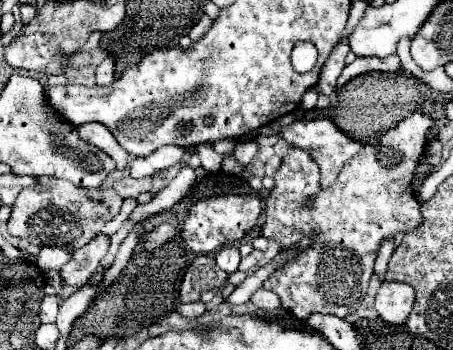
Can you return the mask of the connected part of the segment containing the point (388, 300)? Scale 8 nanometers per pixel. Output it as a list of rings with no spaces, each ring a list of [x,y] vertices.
[[[384,282],[376,294],[376,312],[384,322],[404,324],[414,306],[414,288],[402,282]]]

